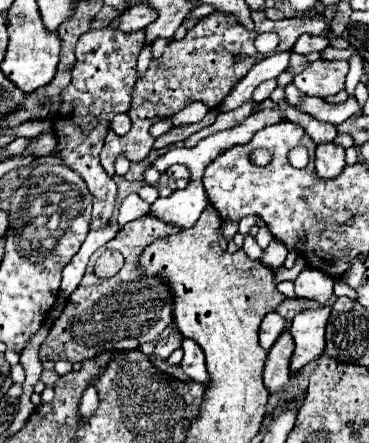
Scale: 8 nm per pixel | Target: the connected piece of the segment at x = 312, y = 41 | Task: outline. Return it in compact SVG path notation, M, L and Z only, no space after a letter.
M303 34L303 36L299 36L299 40L295 42L293 52L297 52L297 54L321 52L327 44L329 44L329 40L327 40L325 36L311 36L311 34Z

